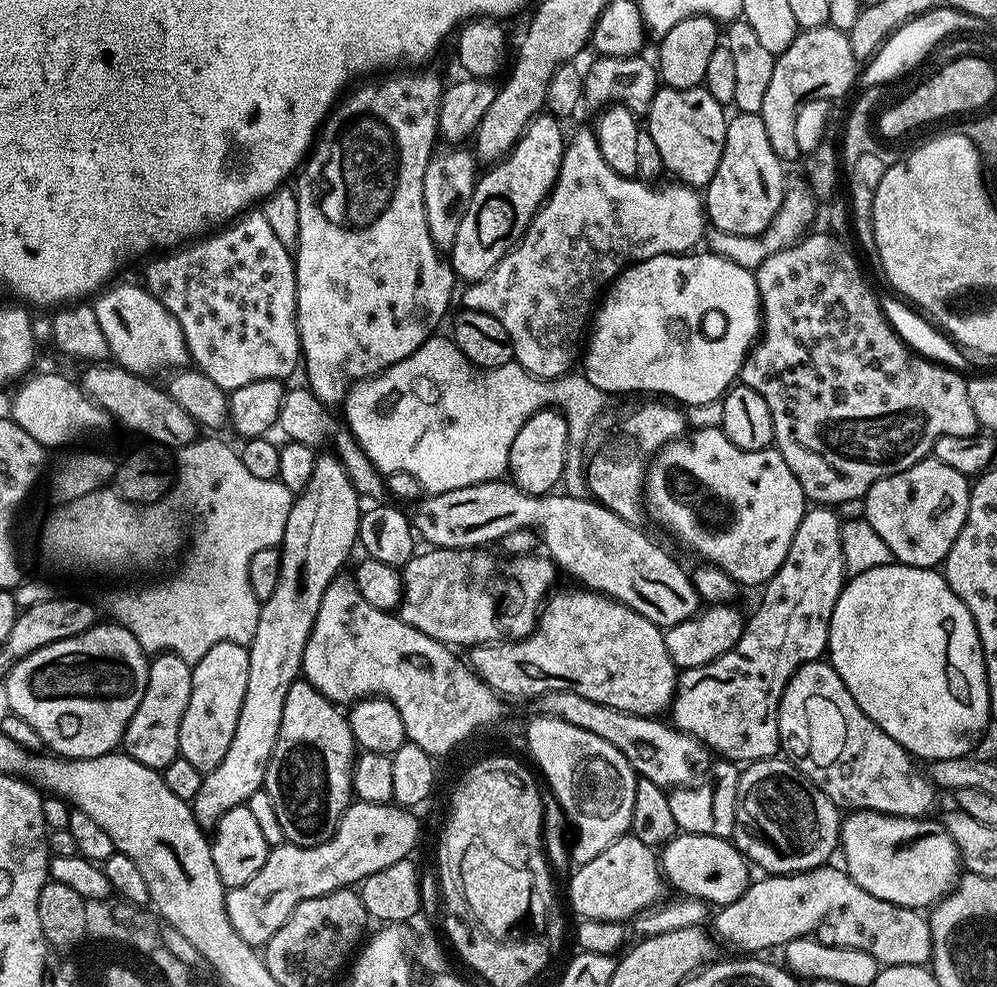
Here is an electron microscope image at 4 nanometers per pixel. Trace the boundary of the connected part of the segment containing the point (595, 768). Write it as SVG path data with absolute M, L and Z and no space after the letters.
M547 714L537 715L537 720L528 720L526 724L526 741L532 756L536 759L535 767L540 767L539 775L548 779L552 792L558 803L564 807L566 815L572 819L576 827L576 845L572 848L573 865L579 866L590 862L590 858L598 858L606 846L610 846L618 838L629 835L634 814L634 790L638 779L630 762L606 738L598 738L598 734L590 734L590 730L582 730L582 726L572 726L564 722L560 716Z

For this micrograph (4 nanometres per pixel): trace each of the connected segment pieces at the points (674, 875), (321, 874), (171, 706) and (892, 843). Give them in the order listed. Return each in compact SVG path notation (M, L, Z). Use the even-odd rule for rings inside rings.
M677 834L659 853L660 867L665 881L677 889L677 893L703 900L709 906L723 906L742 898L748 889L749 861L736 849L731 839L723 840L706 834Z
M356 800L348 805L334 834L326 842L309 848L287 842L275 845L269 851L266 862L262 862L262 870L258 870L258 874L254 874L250 882L225 891L224 901L230 926L234 926L242 942L263 946L283 926L286 918L290 918L294 906L310 898L337 892L339 888L359 885L370 874L378 870L386 870L386 866L394 866L394 862L399 860L409 859L413 855L412 851L415 850L416 843L420 840L420 820L415 816L416 814L415 811L401 808L395 802L371 804L365 800Z
M161 652L151 657L146 694L142 694L142 702L138 702L138 710L134 710L134 718L130 718L124 731L122 748L126 755L142 762L142 766L157 770L163 770L174 762L174 758L180 755L178 730L182 730L182 714L186 714L190 702L191 685L191 664L173 652Z
M849 811L840 821L839 851L844 851L843 867L848 876L874 898L894 902L898 906L928 910L940 903L956 886L962 875L962 857L954 838L950 838L943 823L932 818L887 816L881 812Z

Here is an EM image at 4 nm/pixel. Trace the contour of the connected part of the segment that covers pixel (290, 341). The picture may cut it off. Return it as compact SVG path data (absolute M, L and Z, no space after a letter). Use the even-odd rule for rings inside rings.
M249 210L209 231L203 238L193 239L152 258L144 268L143 287L174 314L182 328L191 363L206 374L210 382L229 393L238 390L238 386L262 382L262 378L284 382L287 376L298 372L302 353L296 325L294 256L285 244L278 242L278 234L274 234L270 222L266 222L263 211Z

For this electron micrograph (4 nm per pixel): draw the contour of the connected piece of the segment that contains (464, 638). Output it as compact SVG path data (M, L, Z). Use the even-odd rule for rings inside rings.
M487 547L433 548L417 551L402 569L404 596L400 599L398 615L410 626L430 634L443 644L498 644L501 640L520 640L536 630L538 613L553 591L558 568L547 555L505 555L502 560Z

